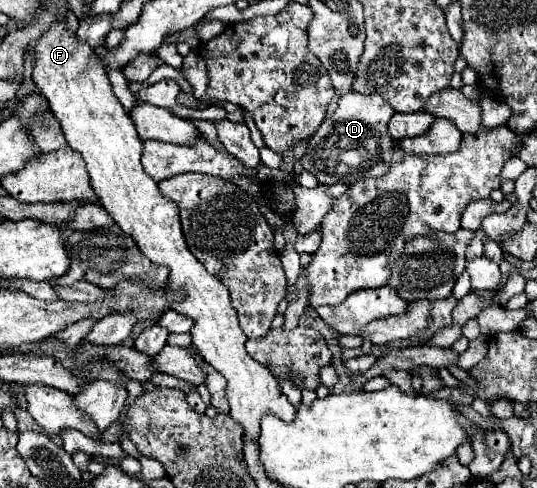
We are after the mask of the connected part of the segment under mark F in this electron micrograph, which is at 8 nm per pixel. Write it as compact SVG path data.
M57 20L27 50L35 54L31 74L33 82L49 100L53 114L61 120L67 144L87 162L91 186L99 202L153 264L169 268L167 288L185 294L181 302L171 302L171 308L195 320L189 330L193 344L205 362L225 376L227 400L231 408L229 414L243 426L251 440L257 438L259 420L263 414L277 414L281 420L291 422L295 418L295 408L279 390L277 378L273 378L271 370L253 360L245 350L247 338L239 328L237 310L231 304L229 290L189 252L181 232L179 208L171 200L165 200L165 196L159 194L157 182L145 174L141 166L143 142L137 136L133 120L115 98L105 68L93 48L71 34L63 20Z

